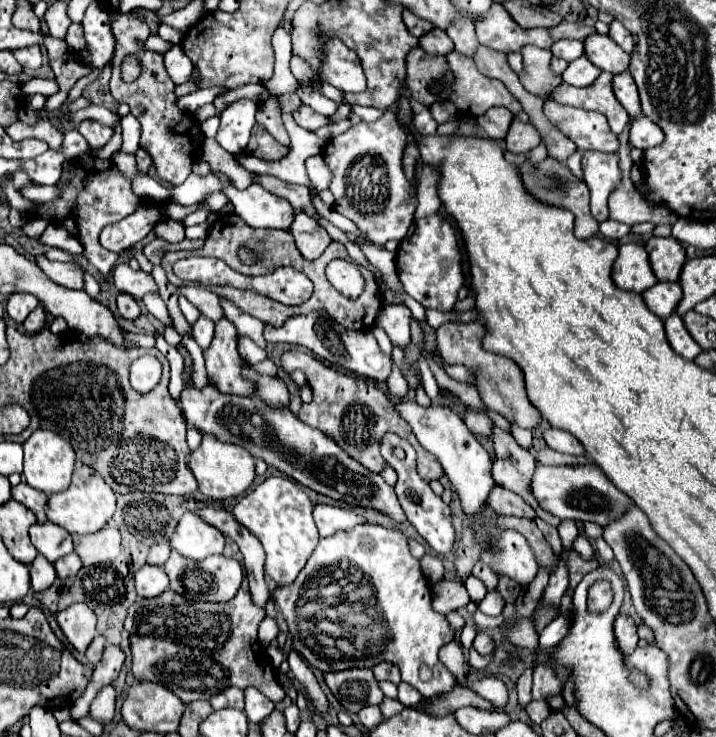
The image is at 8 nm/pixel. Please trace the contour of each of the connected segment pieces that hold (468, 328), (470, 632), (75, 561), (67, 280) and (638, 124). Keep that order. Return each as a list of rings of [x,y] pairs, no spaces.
[[[480,320],[478,322],[446,322],[436,330],[436,342],[438,342],[440,356],[448,364],[462,364],[474,374],[476,390],[480,392],[482,402],[490,410],[502,414],[508,422],[514,422],[520,428],[536,430],[542,422],[542,416],[526,398],[526,382],[522,378],[520,366],[510,358],[504,358],[504,356],[484,350],[482,348],[484,336],[486,336],[486,326]]]
[[[466,624],[464,628],[462,628],[462,632],[460,632],[460,644],[462,644],[462,648],[466,648],[466,650],[469,651],[469,658],[470,656],[480,656],[480,658],[490,658],[489,657],[483,657],[480,654],[478,654],[473,649],[473,642],[474,642],[474,636],[476,636],[476,626],[474,624]]]
[[[76,552],[68,554],[68,556],[62,556],[54,562],[54,568],[56,568],[56,574],[58,578],[68,578],[68,576],[74,576],[80,568],[82,568],[82,560],[78,558]]]
[[[44,254],[36,256],[36,264],[42,268],[42,272],[56,282],[58,286],[82,290],[82,268],[78,264],[64,264],[64,262],[52,262]]]
[[[638,116],[636,120],[632,120],[630,134],[628,134],[630,146],[640,148],[640,150],[646,150],[646,148],[658,146],[662,140],[664,140],[664,132],[650,118]]]

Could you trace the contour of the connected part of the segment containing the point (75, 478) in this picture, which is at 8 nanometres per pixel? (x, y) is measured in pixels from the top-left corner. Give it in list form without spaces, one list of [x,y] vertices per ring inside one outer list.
[[[78,464],[72,474],[72,484],[68,490],[52,494],[48,500],[48,520],[66,528],[70,534],[92,534],[102,530],[116,510],[116,494],[104,482],[104,478],[90,466]]]

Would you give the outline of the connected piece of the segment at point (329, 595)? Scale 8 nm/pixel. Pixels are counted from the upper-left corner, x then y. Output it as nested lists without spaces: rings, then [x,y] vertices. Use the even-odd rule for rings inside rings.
[[[358,524],[350,530],[340,530],[338,534],[330,536],[330,538],[322,538],[320,544],[316,546],[316,550],[312,552],[310,560],[306,562],[306,566],[302,568],[302,572],[298,574],[298,578],[294,580],[294,584],[290,586],[278,586],[274,590],[274,600],[278,604],[278,608],[282,610],[286,622],[288,622],[288,634],[292,638],[292,646],[298,650],[298,654],[308,660],[308,664],[312,664],[314,668],[322,670],[322,672],[336,672],[336,670],[348,670],[348,668],[372,668],[374,664],[382,662],[382,660],[390,660],[394,664],[400,666],[402,672],[402,682],[408,682],[410,686],[414,686],[426,700],[438,696],[438,694],[448,694],[454,684],[456,678],[452,672],[448,672],[448,668],[438,660],[438,650],[448,644],[452,638],[456,638],[456,630],[450,628],[450,624],[446,622],[446,618],[438,612],[432,610],[432,600],[430,600],[430,586],[426,576],[420,570],[420,562],[410,554],[408,550],[408,540],[404,538],[404,534],[400,534],[398,530],[388,530],[382,526],[372,526],[372,524]]]

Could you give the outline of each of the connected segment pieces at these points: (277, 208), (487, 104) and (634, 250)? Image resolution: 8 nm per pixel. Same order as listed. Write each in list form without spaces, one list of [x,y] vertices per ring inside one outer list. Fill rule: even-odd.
[[[224,184],[224,194],[228,194],[234,204],[234,214],[238,214],[252,228],[288,230],[294,220],[294,208],[290,202],[270,194],[260,184],[252,184],[246,190]]]
[[[450,52],[446,56],[448,66],[454,74],[454,86],[450,92],[450,102],[468,116],[480,116],[492,106],[504,106],[512,114],[520,112],[522,106],[506,90],[502,82],[496,82],[478,72],[472,58]]]
[[[622,244],[616,264],[612,268],[612,280],[618,288],[642,294],[658,282],[654,272],[650,272],[650,262],[644,246]]]

